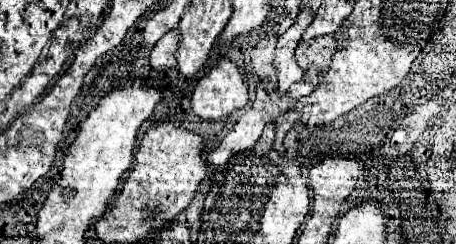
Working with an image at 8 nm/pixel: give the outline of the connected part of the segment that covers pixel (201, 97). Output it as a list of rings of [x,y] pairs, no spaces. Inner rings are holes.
[[[221,59],[203,79],[199,79],[191,97],[191,109],[201,119],[217,121],[231,111],[245,107],[247,99],[247,85],[239,69],[229,59]]]

